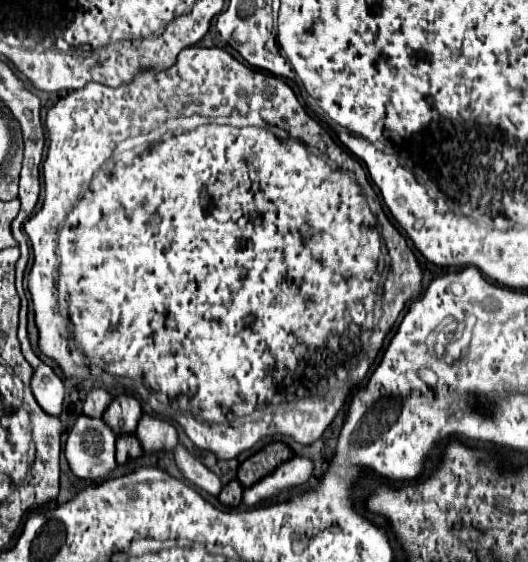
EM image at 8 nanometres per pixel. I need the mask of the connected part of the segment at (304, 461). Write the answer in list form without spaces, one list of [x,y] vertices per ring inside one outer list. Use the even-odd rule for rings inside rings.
[[[293,454],[293,458],[279,464],[271,474],[261,478],[253,486],[245,488],[243,502],[247,506],[253,506],[253,504],[257,504],[261,500],[267,500],[267,498],[275,496],[277,492],[281,492],[281,490],[285,490],[289,486],[299,486],[299,484],[309,480],[311,472],[313,472],[313,462],[309,458],[305,458],[305,456]]]

